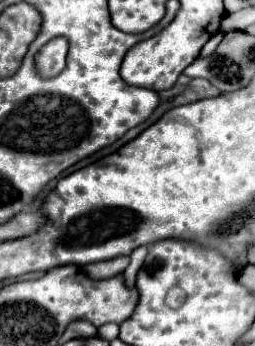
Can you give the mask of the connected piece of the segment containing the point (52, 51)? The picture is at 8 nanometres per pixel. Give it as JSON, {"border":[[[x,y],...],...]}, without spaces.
{"border":[[[57,37],[49,41],[39,53],[37,53],[37,69],[43,77],[53,77],[65,67],[65,57],[67,57],[67,39]]]}

